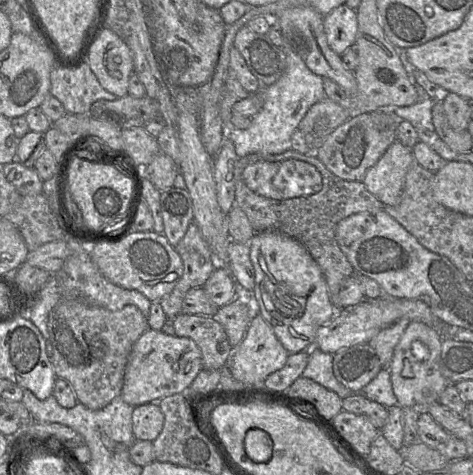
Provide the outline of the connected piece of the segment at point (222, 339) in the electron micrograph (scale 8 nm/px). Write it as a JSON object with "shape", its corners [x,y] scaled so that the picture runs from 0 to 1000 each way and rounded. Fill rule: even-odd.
{"shape":[[[381,659],[364,676],[370,705],[410,718],[425,741],[427,775],[465,779],[490,747],[471,688],[448,667]]]}

